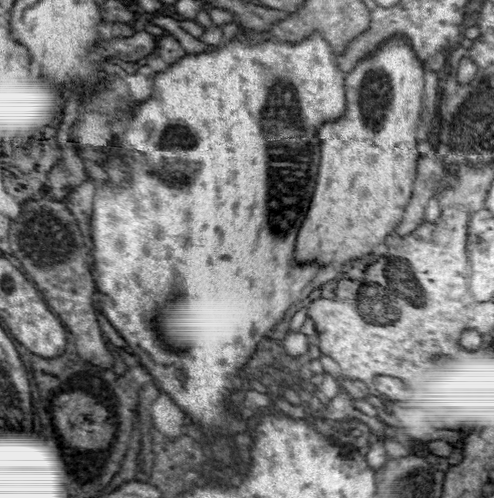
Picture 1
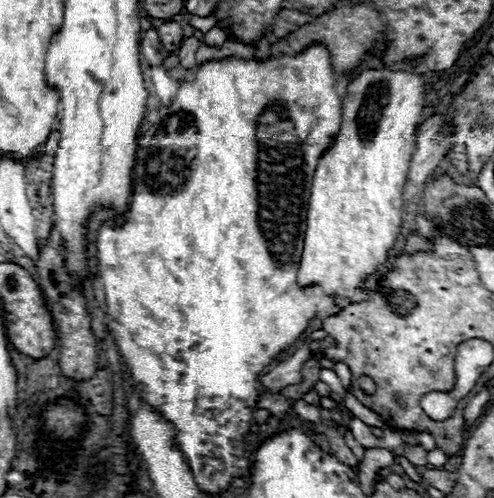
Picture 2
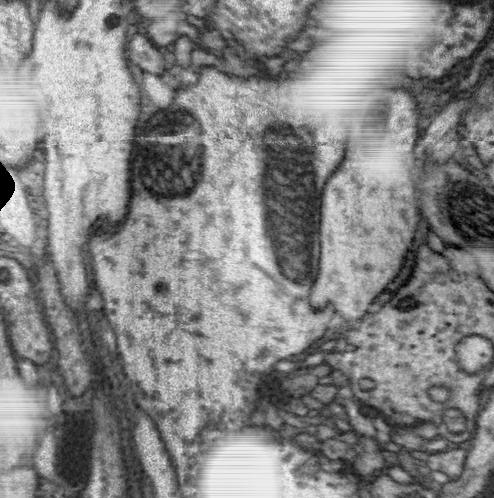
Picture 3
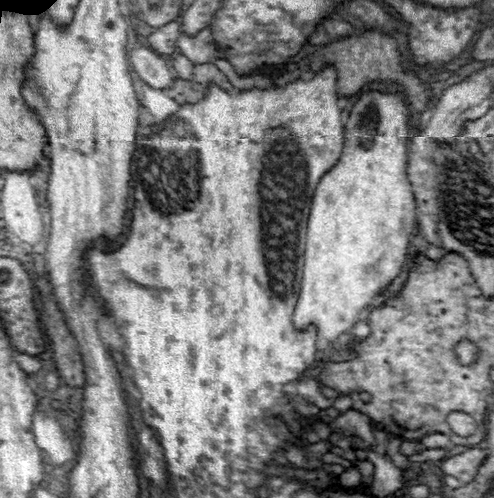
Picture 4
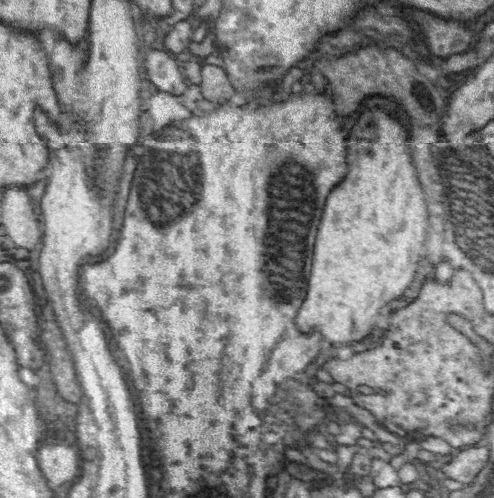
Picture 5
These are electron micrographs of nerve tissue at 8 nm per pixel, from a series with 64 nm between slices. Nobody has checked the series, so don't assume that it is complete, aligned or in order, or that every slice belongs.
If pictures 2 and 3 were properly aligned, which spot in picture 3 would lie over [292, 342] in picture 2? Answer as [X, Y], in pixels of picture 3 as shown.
[296, 346]

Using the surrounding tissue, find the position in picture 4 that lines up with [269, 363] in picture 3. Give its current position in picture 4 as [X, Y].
[271, 385]

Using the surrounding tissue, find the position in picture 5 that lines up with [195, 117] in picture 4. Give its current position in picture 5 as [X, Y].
[198, 118]

